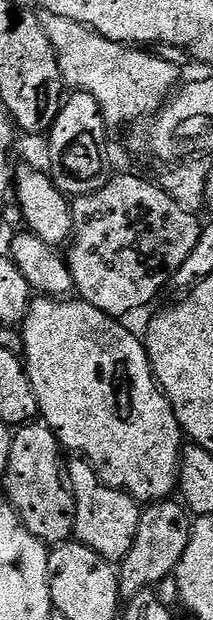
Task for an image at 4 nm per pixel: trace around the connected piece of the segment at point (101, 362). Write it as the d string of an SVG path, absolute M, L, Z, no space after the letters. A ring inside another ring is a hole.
M37 296L32 299L29 311L26 314L21 330L21 338L25 342L24 364L29 372L29 383L37 397L37 408L40 417L46 426L53 430L53 434L66 451L74 450L74 455L80 456L88 462L101 476L101 482L116 490L123 490L141 504L164 502L174 497L179 486L179 471L181 469L181 452L183 449L183 431L175 412L169 403L169 397L165 391L157 385L157 379L153 377L153 365L149 363L149 354L145 350L145 343L137 338L124 325L124 321L103 313L99 308L80 300L58 300L48 296Z

